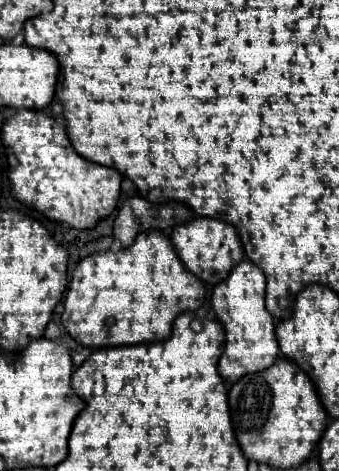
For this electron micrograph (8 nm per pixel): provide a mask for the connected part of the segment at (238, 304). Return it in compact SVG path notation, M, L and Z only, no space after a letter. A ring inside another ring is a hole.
M242 261L236 265L228 279L218 283L212 293L212 309L216 319L222 323L226 331L226 349L218 363L218 373L226 383L236 383L240 377L248 373L258 373L260 369L268 369L278 359L278 345L274 335L274 317L264 307L266 295L266 277L250 261Z

